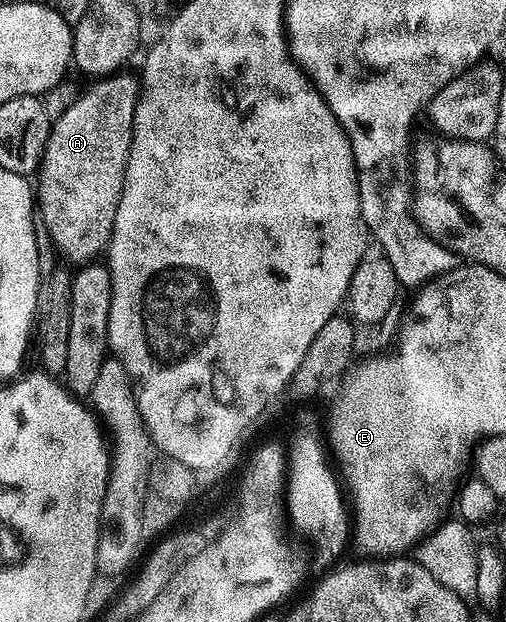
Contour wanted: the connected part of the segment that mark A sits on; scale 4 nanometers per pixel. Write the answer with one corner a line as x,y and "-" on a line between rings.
119,71
95,80
87,93
80,94
59,117
53,118
48,143
42,152
42,163
36,173
37,212
44,219
55,250
77,263
93,262
97,258
94,256
109,246
116,223
116,207
120,207
140,94
139,78
126,72

